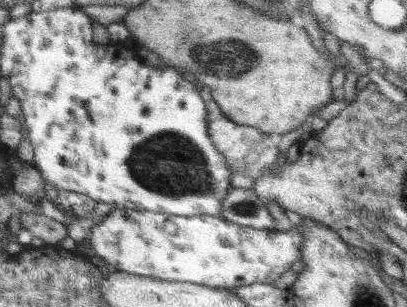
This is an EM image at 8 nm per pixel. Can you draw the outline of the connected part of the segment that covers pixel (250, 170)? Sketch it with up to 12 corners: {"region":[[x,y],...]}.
{"region":[[206,102],[208,135],[232,173],[258,178],[281,135],[239,125]]}

